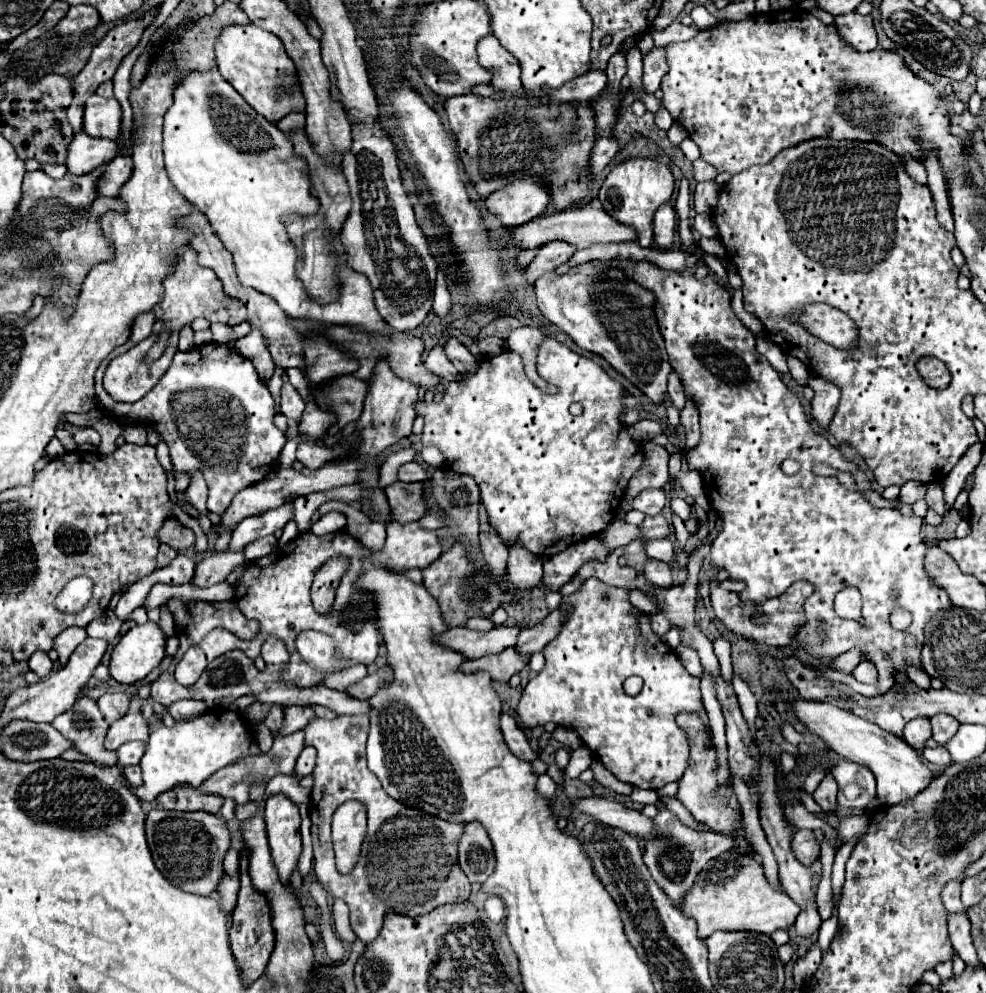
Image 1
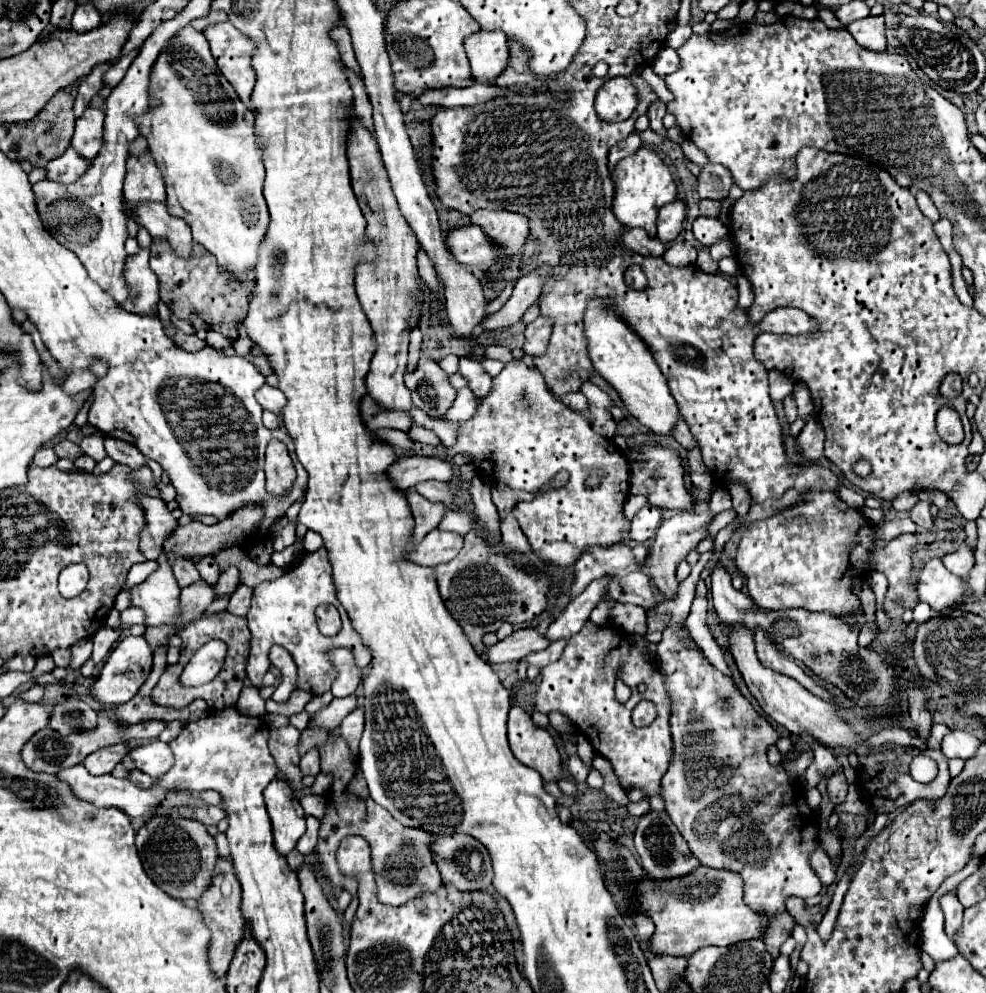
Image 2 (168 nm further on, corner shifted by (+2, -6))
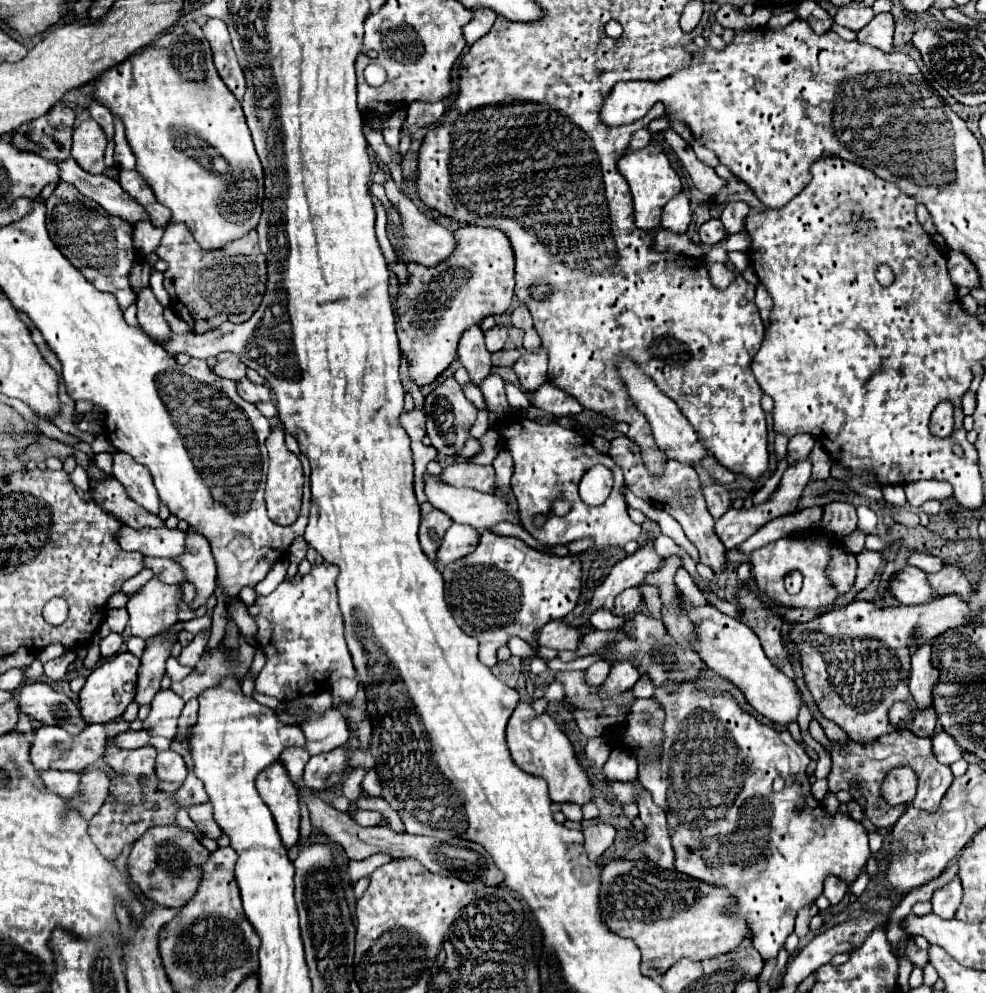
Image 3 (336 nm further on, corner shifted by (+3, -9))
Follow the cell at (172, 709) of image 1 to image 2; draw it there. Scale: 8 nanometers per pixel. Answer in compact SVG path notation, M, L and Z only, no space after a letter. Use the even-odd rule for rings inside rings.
M101 710L99 714L99 726L97 730L89 732L89 734L69 734L69 736L59 736L55 730L51 728L43 728L39 730L37 734L33 734L29 738L29 742L23 746L21 750L21 760L25 762L27 768L31 770L37 770L37 772L49 772L49 774L57 774L61 772L63 768L69 768L69 766L75 766L75 764L81 764L85 760L85 756L101 746L107 746L107 742L117 742L117 738L125 738L125 740L153 740L157 738L163 730L165 730L165 724L163 720L147 720L147 722L141 722L141 724L135 724L135 726L123 726L123 724L117 724L117 720L113 718L111 710Z

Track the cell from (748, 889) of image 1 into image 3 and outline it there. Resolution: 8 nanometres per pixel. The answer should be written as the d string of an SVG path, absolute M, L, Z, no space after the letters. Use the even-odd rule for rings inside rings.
M614 859L602 867L600 915L606 927L632 939L642 951L642 973L658 977L680 959L702 961L734 951L748 927L732 913L732 897L724 887L708 885L678 871L660 869L648 859Z

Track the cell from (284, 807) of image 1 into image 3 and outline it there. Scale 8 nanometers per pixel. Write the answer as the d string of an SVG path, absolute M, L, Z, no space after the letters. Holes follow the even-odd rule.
M274 761L256 777L256 789L262 801L274 815L280 837L284 845L290 849L298 843L298 827L300 827L300 805L298 805L298 789L288 777L288 771L280 761Z

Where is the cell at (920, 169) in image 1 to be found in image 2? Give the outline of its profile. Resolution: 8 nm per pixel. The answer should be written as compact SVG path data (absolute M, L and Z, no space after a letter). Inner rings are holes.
M917 190L917 192L915 192L915 198L917 198L917 204L919 204L921 212L923 212L931 222L937 222L937 220L941 218L939 212L937 212L937 208L935 208L935 204L933 204L933 200L931 200L931 196L929 196L925 190Z

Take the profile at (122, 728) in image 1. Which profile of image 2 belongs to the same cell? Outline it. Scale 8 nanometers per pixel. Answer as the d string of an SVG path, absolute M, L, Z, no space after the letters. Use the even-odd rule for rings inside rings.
M121 740L117 744L109 744L109 746L103 746L101 750L89 754L85 760L83 760L83 766L89 770L89 774L93 776L101 776L101 774L109 774L115 764L121 762L121 758L129 752L129 742L127 740Z

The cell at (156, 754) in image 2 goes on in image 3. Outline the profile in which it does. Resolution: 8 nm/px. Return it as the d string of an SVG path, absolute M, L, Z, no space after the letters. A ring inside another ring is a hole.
M172 749L158 753L156 767L158 767L156 773L158 773L160 781L184 781L188 775L184 759L178 753L174 753Z

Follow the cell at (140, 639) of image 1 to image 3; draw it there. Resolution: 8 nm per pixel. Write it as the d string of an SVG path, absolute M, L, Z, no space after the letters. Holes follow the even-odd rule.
M120 653L114 659L108 659L100 667L96 667L90 673L86 685L80 691L80 703L78 703L80 715L82 715L86 725L114 721L126 711L126 707L134 701L138 667L140 667L140 659L138 657L134 657L132 653Z

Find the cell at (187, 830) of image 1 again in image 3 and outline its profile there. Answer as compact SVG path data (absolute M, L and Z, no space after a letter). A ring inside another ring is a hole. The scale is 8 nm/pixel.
M172 825L152 827L132 845L132 853L128 857L128 873L144 897L162 907L180 909L194 897L200 883L200 865L206 863L208 855L210 851L200 845L194 833Z

